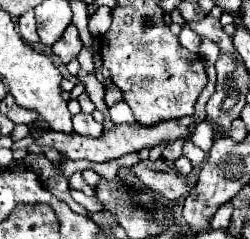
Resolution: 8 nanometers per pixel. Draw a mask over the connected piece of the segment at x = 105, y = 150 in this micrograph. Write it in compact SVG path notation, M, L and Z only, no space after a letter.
M167 120L167 122L159 122L155 126L139 126L139 124L115 124L109 130L105 130L101 136L93 138L93 136L79 136L79 134L63 134L63 132L43 132L37 138L37 144L47 144L57 148L61 154L65 154L71 160L89 160L89 162L107 162L113 158L121 158L125 154L131 152L139 152L143 148L155 148L163 142L171 144L175 140L189 140L191 138L191 130L187 126L181 126L179 120Z

